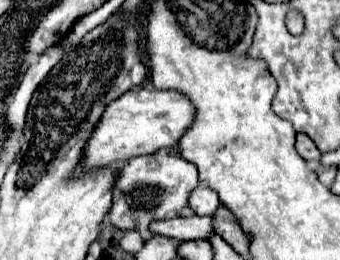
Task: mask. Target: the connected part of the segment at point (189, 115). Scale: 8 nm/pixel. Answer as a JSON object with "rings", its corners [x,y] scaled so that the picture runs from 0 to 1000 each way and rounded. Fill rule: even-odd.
{"rings":[[[406,338],[376,346],[347,385],[329,385],[312,415],[288,477],[276,485],[253,562],[247,562],[247,662],[271,662],[288,646],[312,646],[324,631],[371,623],[394,600],[447,592],[482,569],[506,569],[524,554],[524,531],[559,492],[571,462],[571,415],[553,377],[529,354],[482,346],[459,354],[453,338]]]}

